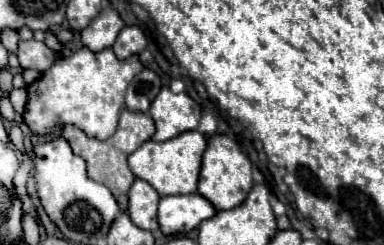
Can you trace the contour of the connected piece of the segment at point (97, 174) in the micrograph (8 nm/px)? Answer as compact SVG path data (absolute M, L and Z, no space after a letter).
M128 109L122 111L116 133L114 133L110 139L106 139L106 141L90 139L90 137L86 137L86 135L84 135L78 127L74 127L74 125L66 125L66 127L62 129L62 137L70 143L72 151L74 151L76 155L80 155L80 157L88 163L88 177L94 179L94 181L98 181L98 183L102 183L102 185L106 185L106 187L112 191L112 195L114 195L114 199L118 201L118 207L120 207L122 213L128 211L128 195L126 195L126 193L128 193L128 189L130 189L130 185L132 185L132 181L134 181L134 173L130 171L126 159L128 159L128 155L130 155L132 151L136 151L136 149L138 149L142 143L146 143L152 135L154 135L154 121L150 119L150 115L148 115L148 113L132 113L132 111L128 111Z

